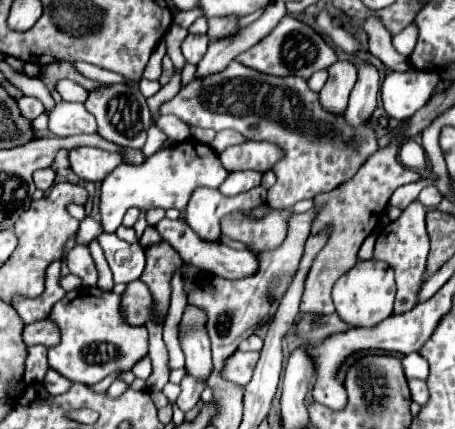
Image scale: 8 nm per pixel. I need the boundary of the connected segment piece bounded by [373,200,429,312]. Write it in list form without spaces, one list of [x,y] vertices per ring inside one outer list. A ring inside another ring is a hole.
[[[419,200],[411,202],[395,222],[391,222],[383,228],[383,232],[377,236],[377,242],[375,242],[373,258],[389,262],[389,266],[395,270],[395,282],[397,282],[395,312],[405,312],[417,304],[417,290],[421,286],[421,280],[425,274],[425,264],[427,264],[427,254],[429,254],[425,212],[427,210]]]

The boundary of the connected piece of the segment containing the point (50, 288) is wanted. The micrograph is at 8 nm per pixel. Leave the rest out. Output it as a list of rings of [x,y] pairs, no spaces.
[[[53,262],[53,264],[49,264],[49,268],[45,272],[45,292],[41,296],[37,296],[37,298],[13,296],[11,306],[17,310],[19,318],[25,324],[47,318],[51,306],[65,296],[65,292],[59,286],[59,278],[61,278],[61,262]]]

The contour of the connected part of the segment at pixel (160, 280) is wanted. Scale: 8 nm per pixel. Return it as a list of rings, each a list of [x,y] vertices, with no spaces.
[[[159,244],[159,246],[149,246],[145,248],[147,256],[147,266],[141,274],[141,280],[149,286],[153,300],[155,300],[155,312],[157,314],[167,314],[169,310],[169,278],[173,276],[173,270],[181,268],[183,262],[177,258],[177,252],[169,244]]]

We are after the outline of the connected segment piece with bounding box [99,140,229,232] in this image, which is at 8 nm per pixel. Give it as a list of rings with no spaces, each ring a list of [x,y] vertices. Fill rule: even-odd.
[[[189,140],[189,142],[183,142],[177,146],[179,150],[159,150],[157,154],[149,156],[147,162],[143,162],[141,166],[127,166],[127,168],[121,168],[121,164],[101,182],[101,196],[99,196],[99,210],[101,210],[101,226],[103,226],[103,232],[115,232],[119,226],[121,226],[121,220],[125,216],[125,212],[129,208],[139,208],[139,210],[151,210],[151,208],[163,208],[163,210],[169,210],[169,208],[177,208],[177,210],[185,210],[187,202],[189,202],[189,194],[193,194],[193,186],[209,186],[209,188],[219,188],[225,178],[227,178],[227,170],[221,166],[217,154],[201,144],[201,142],[195,142],[195,140]]]

